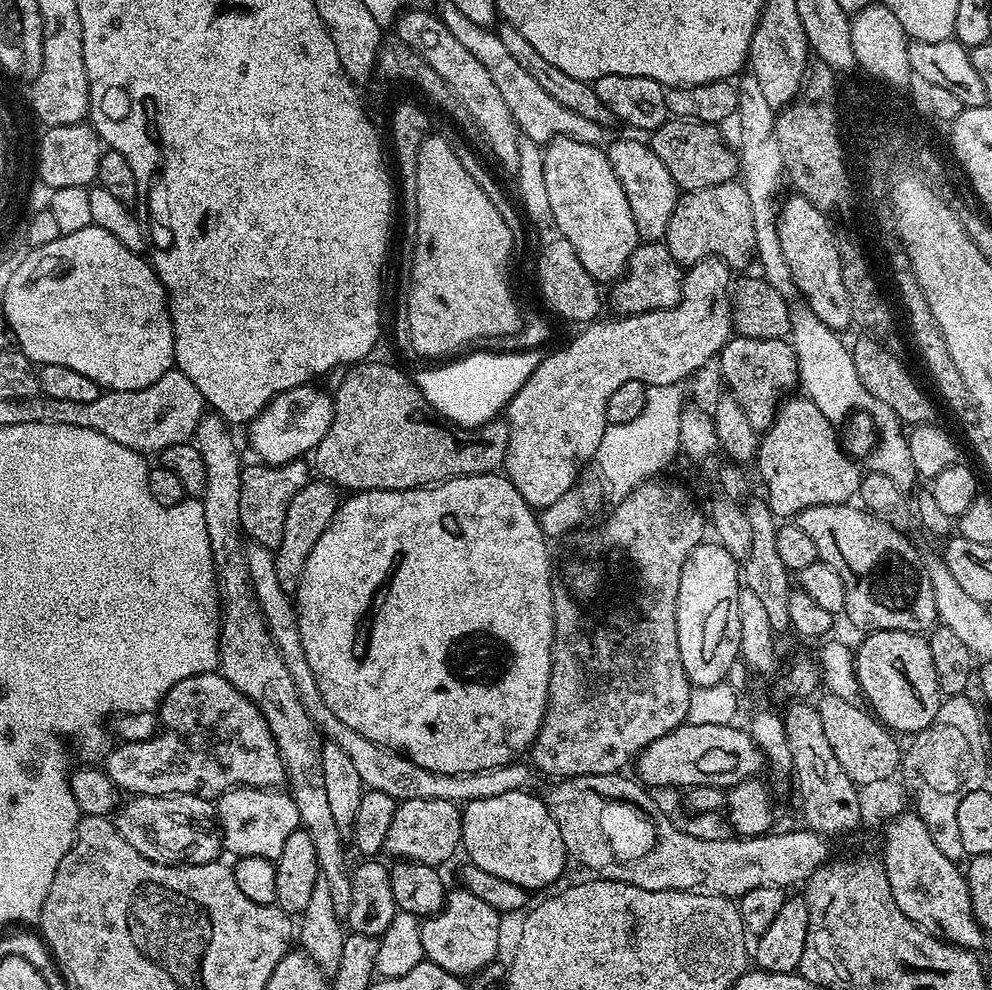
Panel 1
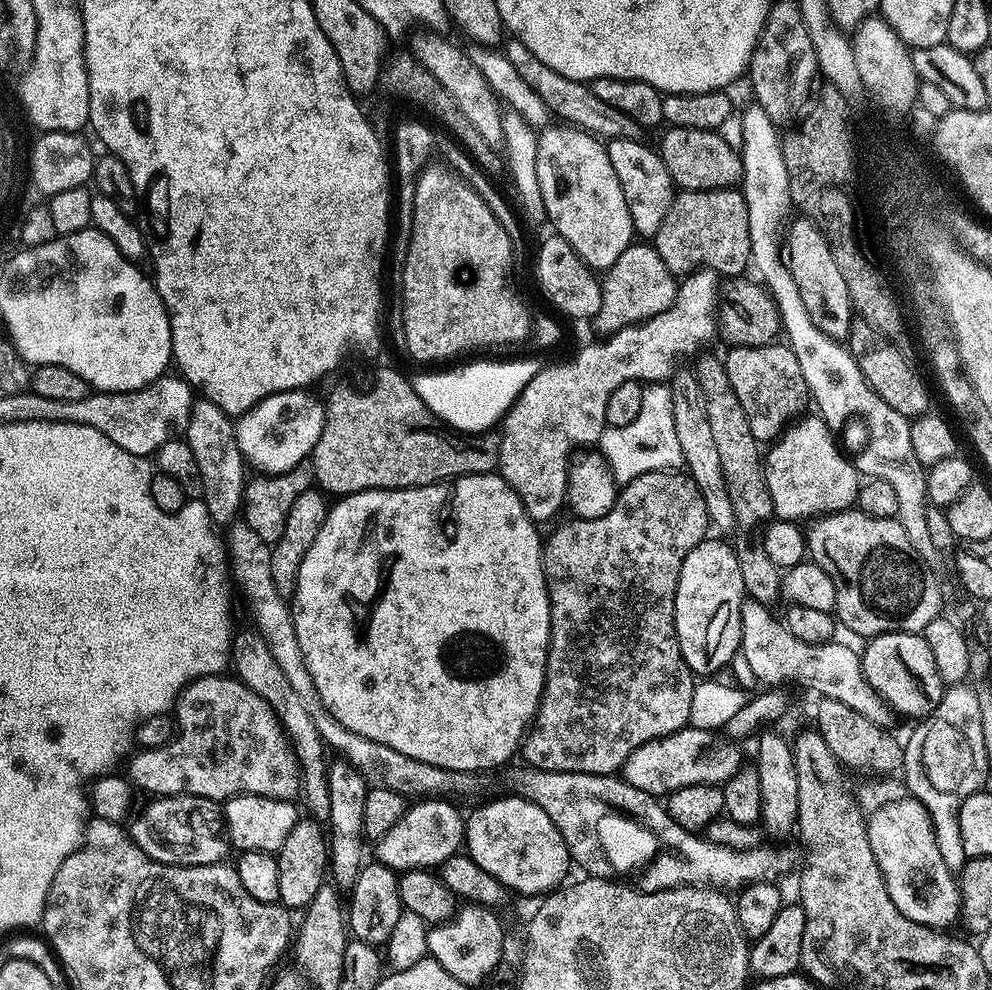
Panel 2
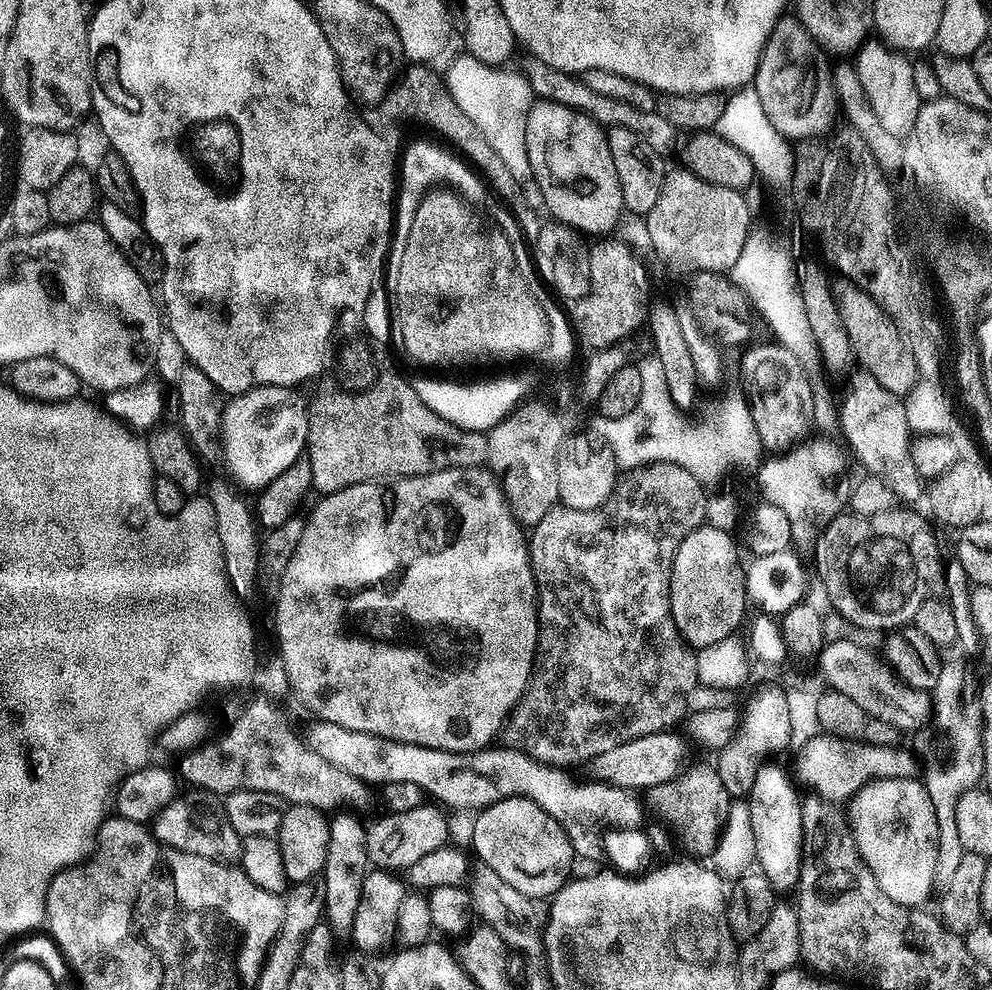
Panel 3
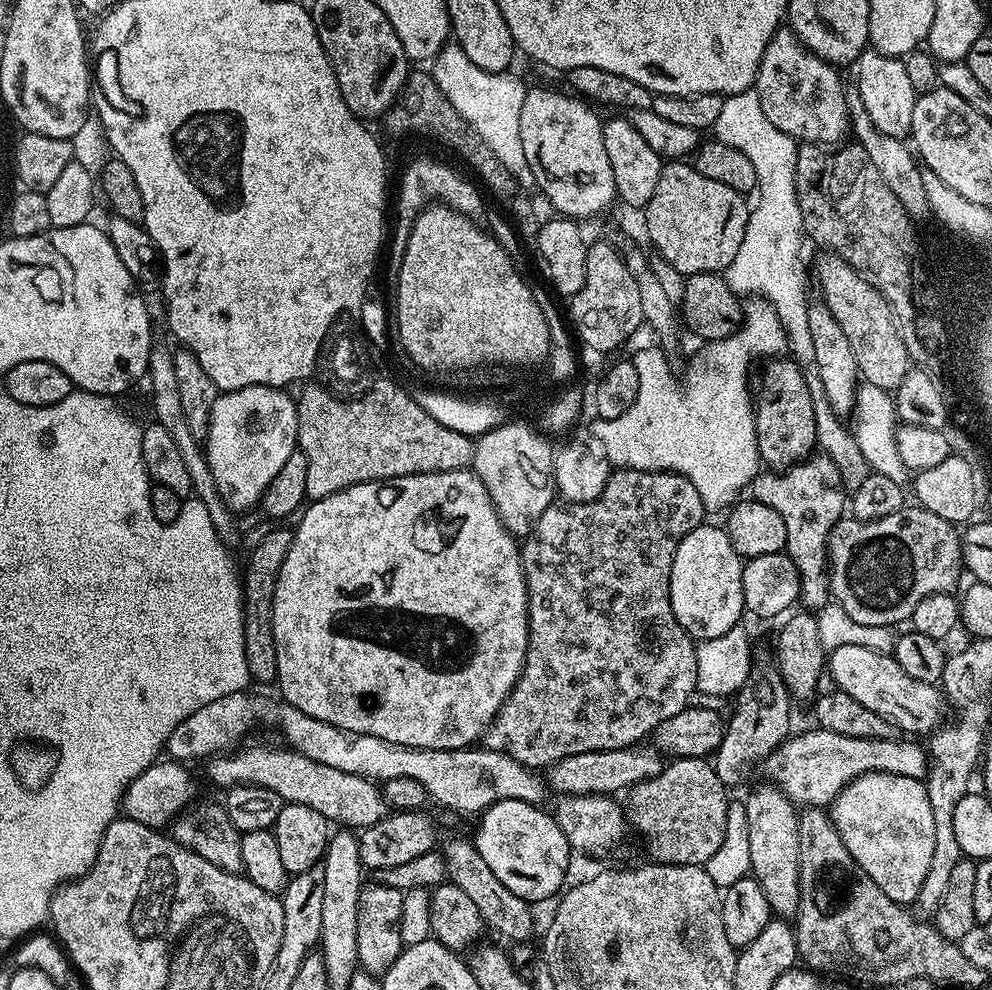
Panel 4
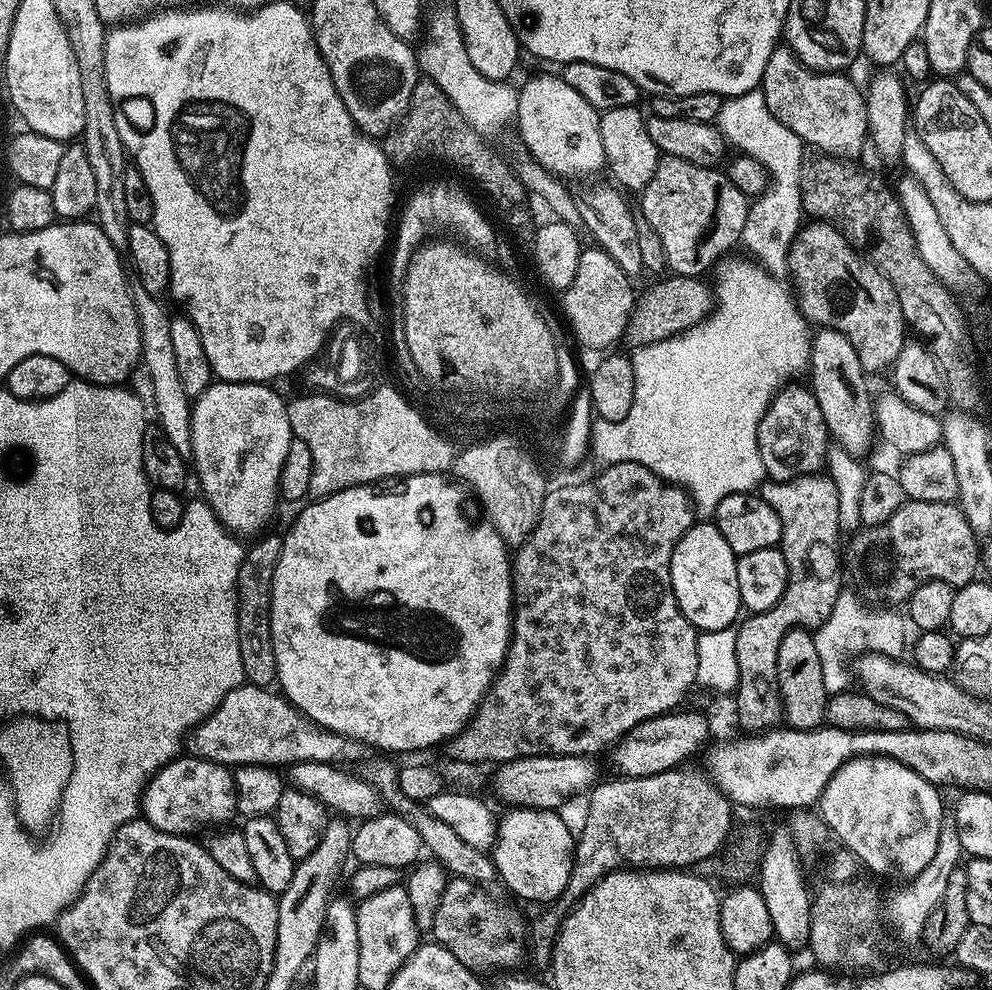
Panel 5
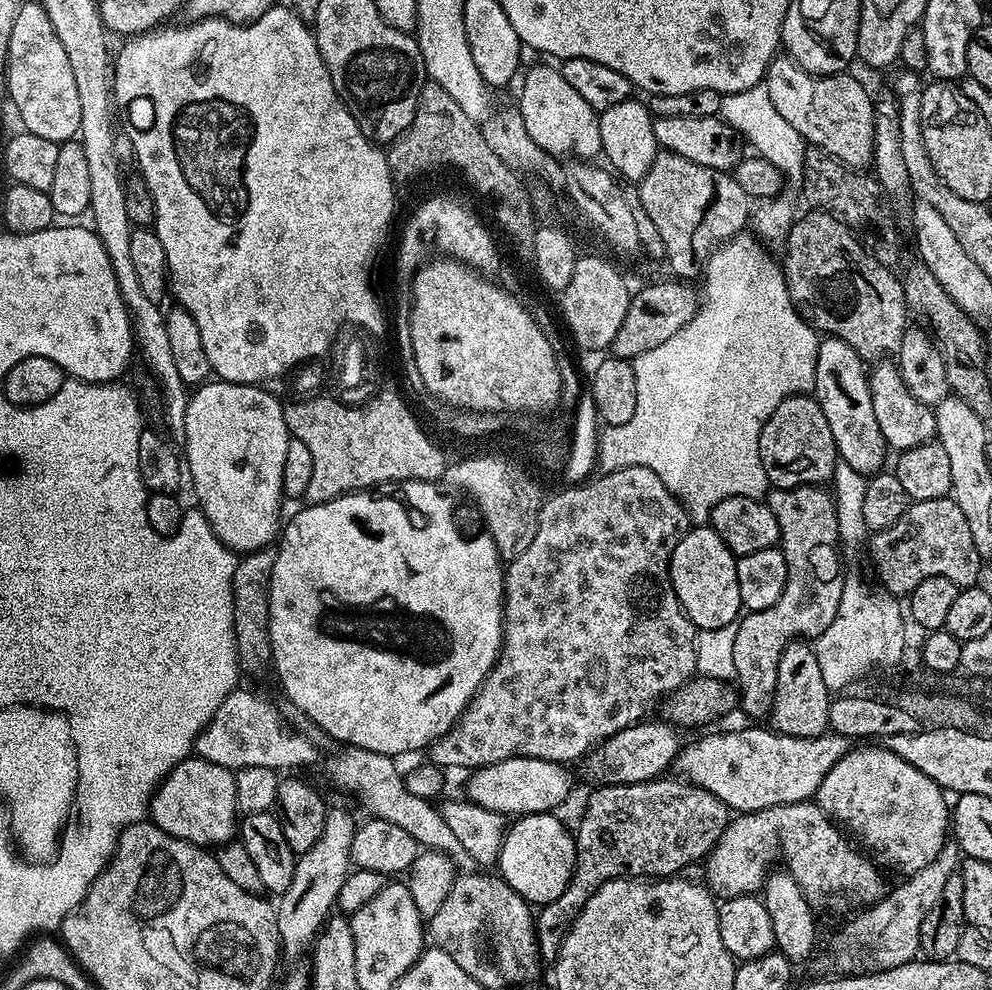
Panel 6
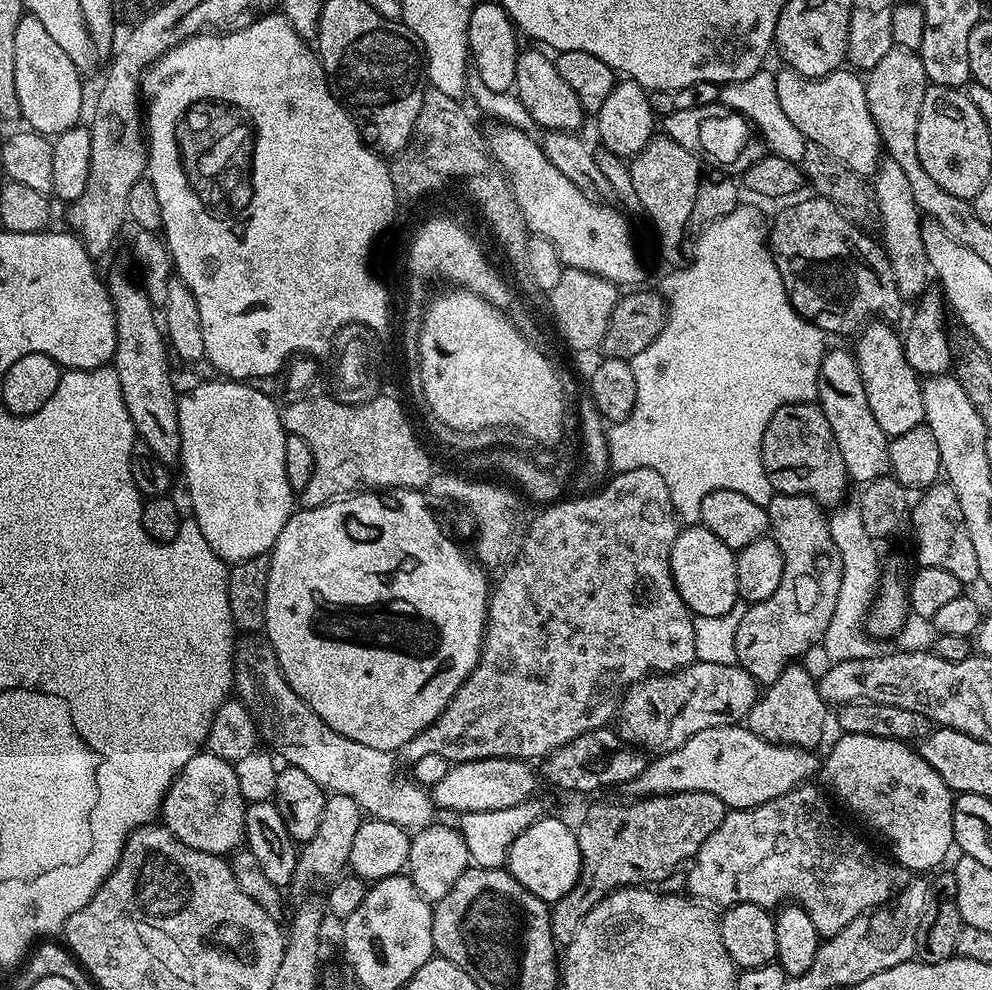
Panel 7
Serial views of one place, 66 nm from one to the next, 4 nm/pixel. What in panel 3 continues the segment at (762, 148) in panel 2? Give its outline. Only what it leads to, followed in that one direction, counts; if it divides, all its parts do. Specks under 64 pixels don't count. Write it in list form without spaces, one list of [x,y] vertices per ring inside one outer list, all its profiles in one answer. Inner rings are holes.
[[[856,370],[844,392],[844,401],[840,400],[838,404],[838,428],[839,431],[844,431],[849,444],[847,447],[850,452],[852,447],[853,454],[864,467],[863,471],[882,478],[886,486],[894,490],[897,501],[912,506],[920,496],[922,477],[912,461],[914,440],[906,422],[904,400],[890,394],[890,390],[878,386],[878,382],[869,372]]]

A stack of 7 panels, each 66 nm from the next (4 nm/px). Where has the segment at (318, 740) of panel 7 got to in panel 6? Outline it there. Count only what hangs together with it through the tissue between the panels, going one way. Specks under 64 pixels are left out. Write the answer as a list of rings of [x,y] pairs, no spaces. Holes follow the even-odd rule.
[[[351,746],[339,750],[341,752],[334,753],[328,760],[328,776],[334,783],[364,796],[373,817],[402,826],[402,830],[406,830],[421,849],[444,853],[451,858],[457,869],[468,870],[473,867],[474,861],[458,843],[450,826],[446,826],[446,818],[442,818],[439,807],[433,801],[414,798],[414,794],[406,790],[401,769],[396,769],[397,761],[393,757]]]

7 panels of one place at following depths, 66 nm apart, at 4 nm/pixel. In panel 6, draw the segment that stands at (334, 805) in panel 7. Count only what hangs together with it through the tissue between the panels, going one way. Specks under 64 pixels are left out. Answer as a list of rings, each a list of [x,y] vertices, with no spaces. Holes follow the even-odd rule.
[[[329,807],[326,826],[322,826],[322,838],[318,838],[318,842],[314,842],[310,850],[299,853],[290,890],[279,893],[274,904],[280,947],[287,959],[289,956],[296,960],[303,952],[305,955],[311,949],[316,937],[320,935],[320,929],[333,911],[338,894],[348,878],[352,864],[352,843],[357,827],[358,820],[346,809]]]

